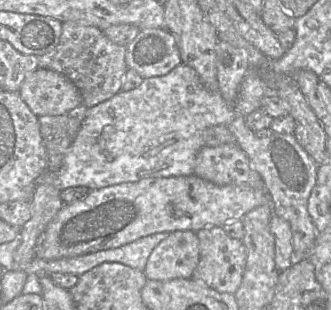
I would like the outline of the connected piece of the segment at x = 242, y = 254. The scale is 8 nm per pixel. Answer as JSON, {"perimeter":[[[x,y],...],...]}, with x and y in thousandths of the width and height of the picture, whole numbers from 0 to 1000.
{"perimeter":[[[637,729],[592,748],[601,774],[604,832],[583,900],[671,945],[707,948],[722,929],[743,858],[743,797],[731,774],[698,768],[674,729]]]}

